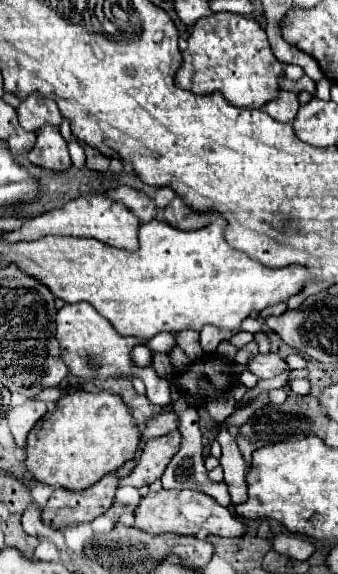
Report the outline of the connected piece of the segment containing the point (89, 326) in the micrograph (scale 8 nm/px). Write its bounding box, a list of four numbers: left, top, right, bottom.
[56,303,176,411]

